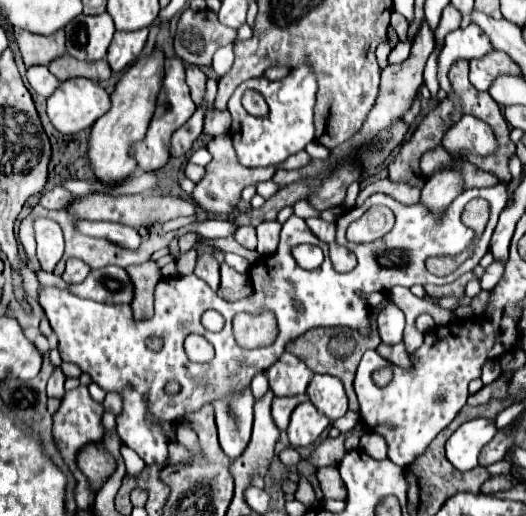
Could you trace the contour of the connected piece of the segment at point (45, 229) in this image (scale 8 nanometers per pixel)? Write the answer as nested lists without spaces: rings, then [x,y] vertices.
[[[38,218],[34,222],[34,230],[36,230],[36,257],[41,269],[52,272],[64,253],[63,232],[54,220],[48,218]]]

